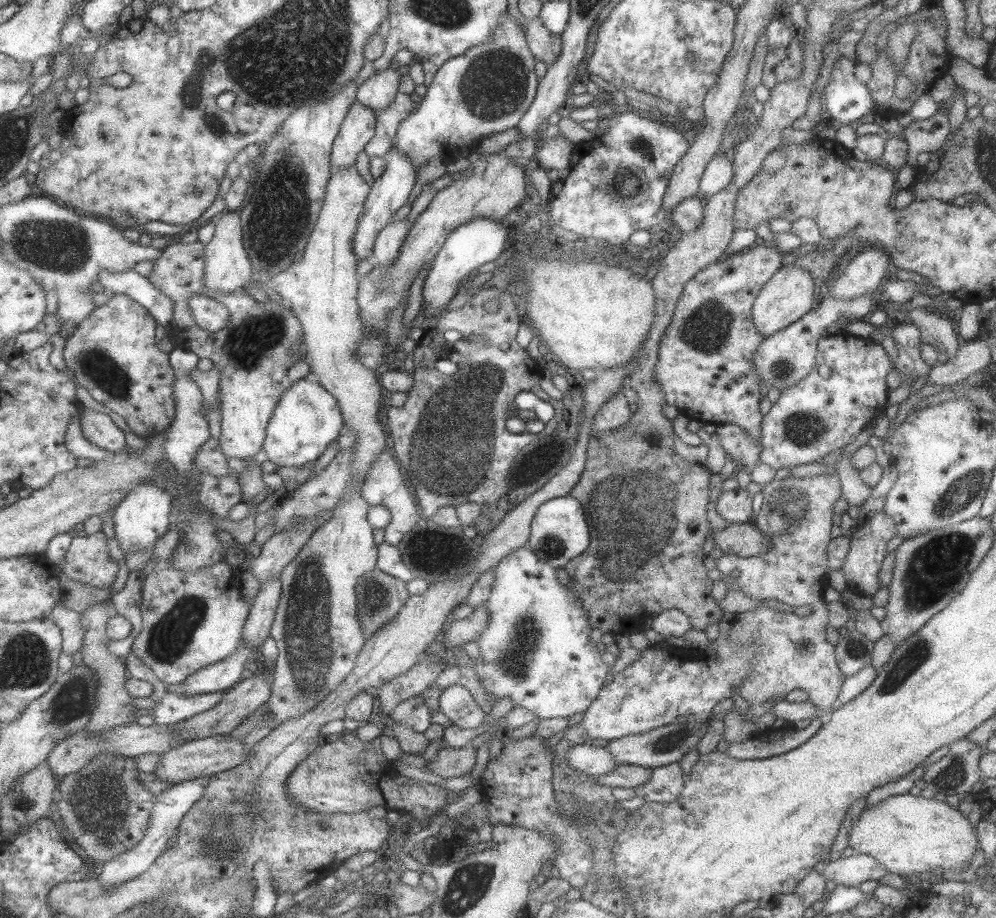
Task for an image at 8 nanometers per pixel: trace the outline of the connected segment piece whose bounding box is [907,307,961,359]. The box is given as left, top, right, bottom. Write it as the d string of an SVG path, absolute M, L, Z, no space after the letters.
M918 307L908 312L908 320L918 326L921 332L921 337L924 338L924 344L930 343L938 349L942 359L952 359L961 342L955 337L956 332L952 322L942 321L938 314L933 312L933 307Z

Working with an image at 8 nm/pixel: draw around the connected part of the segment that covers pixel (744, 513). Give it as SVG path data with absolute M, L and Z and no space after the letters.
M746 489L724 491L717 501L717 512L728 524L748 523L752 516L753 495Z

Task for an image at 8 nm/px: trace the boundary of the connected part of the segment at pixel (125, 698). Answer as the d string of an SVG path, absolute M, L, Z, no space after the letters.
M107 602L82 613L82 615L84 615L84 625L88 629L86 642L84 642L84 647L82 648L84 663L90 665L92 669L96 669L96 673L100 675L100 685L102 685L100 696L98 696L98 704L96 704L96 710L94 710L93 722L84 728L84 731L100 735L100 731L104 733L104 731L110 731L114 727L147 721L146 710L140 710L133 706L134 696L130 694L129 688L126 688L126 683L131 678L126 659L113 654L108 649L108 642L112 640L109 632L110 619L114 615L109 614Z

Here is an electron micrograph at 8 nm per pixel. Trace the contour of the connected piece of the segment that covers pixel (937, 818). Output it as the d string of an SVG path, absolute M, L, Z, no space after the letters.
M897 794L894 796L890 796L876 805L868 805L862 811L858 822L852 825L852 829L850 830L850 836L848 837L848 846L853 849L854 854L870 854L878 860L878 862L886 867L887 872L894 872L894 874L899 874L901 876L912 876L919 875L926 877L930 872L935 871L943 871L945 869L952 868L953 870L964 870L964 865L971 865L972 860L974 859L974 853L979 848L978 837L976 834L976 830L974 827L971 827L970 820L960 812L958 808L954 808L950 806L946 801L940 801L933 798L925 798L922 795L912 795L908 794Z

